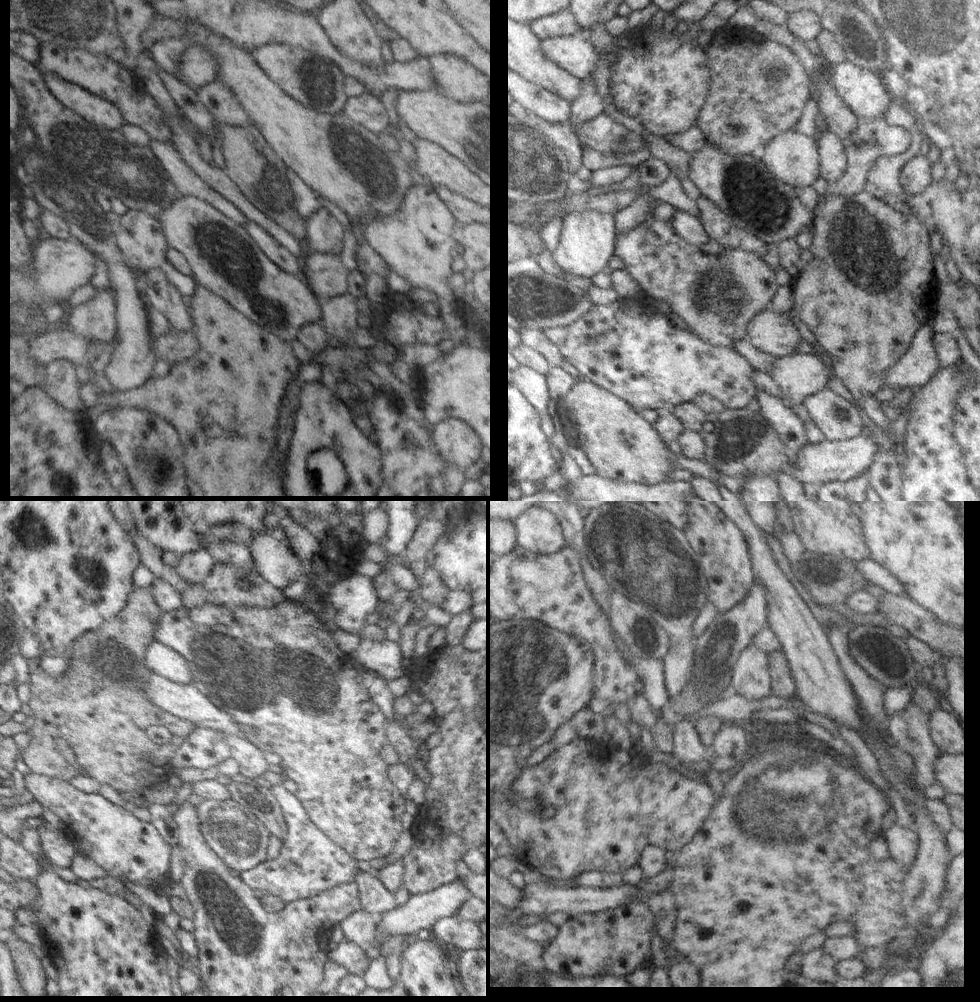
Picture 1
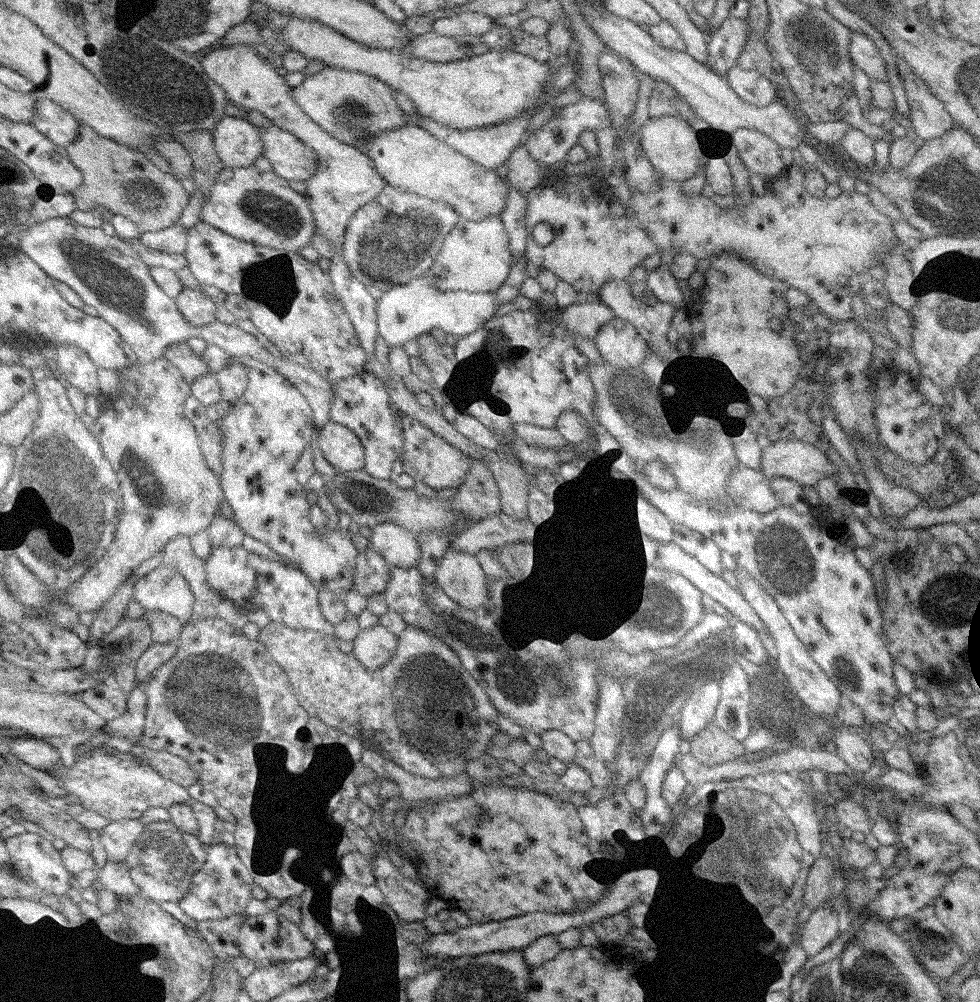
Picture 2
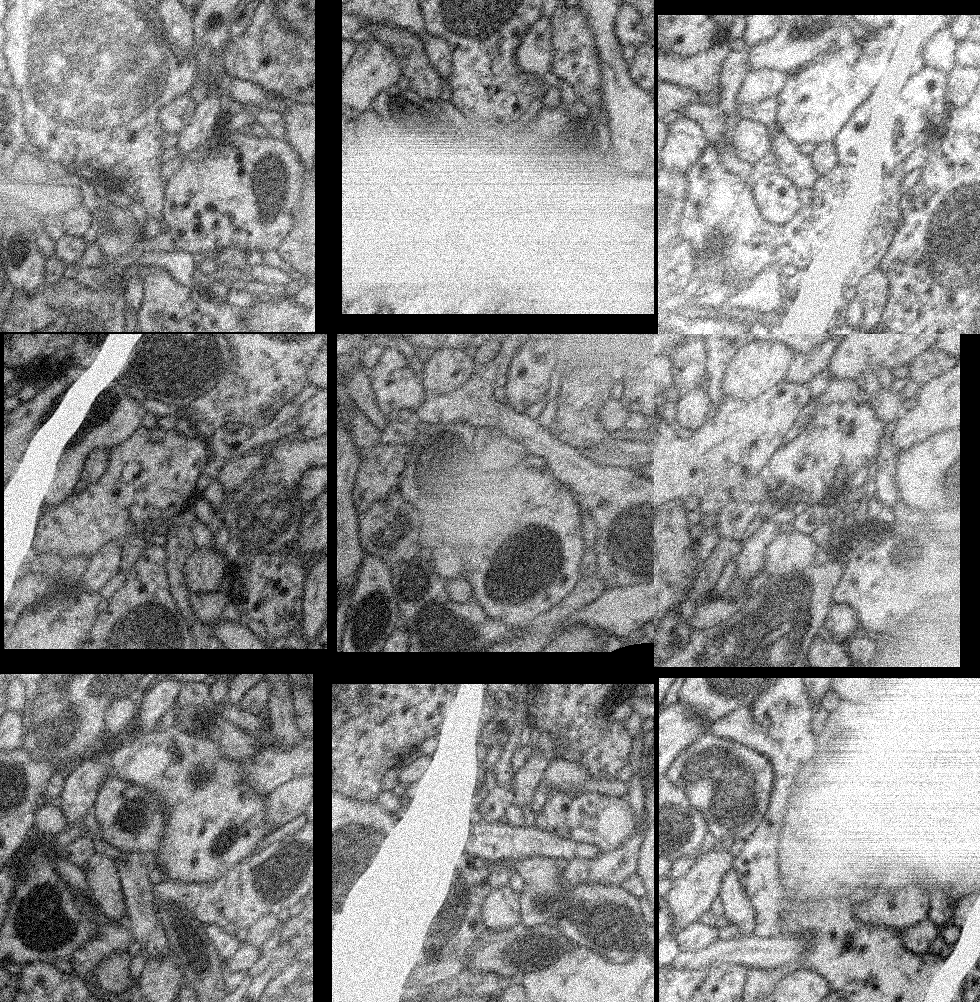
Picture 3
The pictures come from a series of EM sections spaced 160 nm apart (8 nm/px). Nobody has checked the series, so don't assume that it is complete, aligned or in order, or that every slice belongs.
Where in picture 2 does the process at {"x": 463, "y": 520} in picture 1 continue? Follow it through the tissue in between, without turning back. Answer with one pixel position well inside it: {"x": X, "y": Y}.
{"x": 372, "y": 573}

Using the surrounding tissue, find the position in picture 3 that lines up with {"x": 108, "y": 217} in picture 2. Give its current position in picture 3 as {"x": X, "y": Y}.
{"x": 9, "y": 384}

